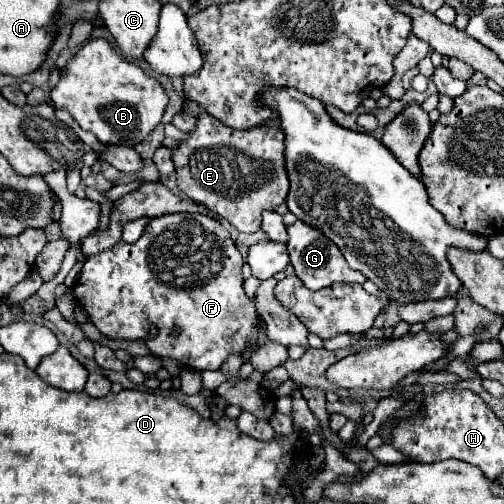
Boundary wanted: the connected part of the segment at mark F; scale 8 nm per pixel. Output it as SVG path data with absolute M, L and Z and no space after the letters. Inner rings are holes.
M174 213L174 215L164 215L164 217L154 217L148 221L148 225L144 227L144 233L142 237L128 245L124 241L118 241L112 249L106 249L98 255L92 255L88 257L82 273L78 275L78 281L74 283L74 299L76 303L88 313L88 317L92 319L92 323L100 329L100 333L104 333L106 337L110 339L144 339L144 343L148 345L148 349L152 351L152 355L156 357L172 357L172 359L178 359L182 365L186 365L188 369L196 369L196 371L216 371L220 369L220 365L228 359L228 355L232 353L244 353L246 345L250 341L256 341L258 339L258 331L264 327L264 323L260 321L260 315L256 313L256 307L254 307L254 301L250 301L244 293L244 281L240 277L240 271L242 271L242 257L234 245L234 241L230 239L230 233L226 231L226 227L214 219L214 217L208 217L208 215L200 215L200 213L194 213L194 215L182 215L182 213ZM178 325L182 331L178 337L172 337L172 327ZM150 327L156 327L158 329L158 335L156 337L150 337Z

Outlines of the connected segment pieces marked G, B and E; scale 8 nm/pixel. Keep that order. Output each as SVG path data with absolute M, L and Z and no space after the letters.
M296 221L288 227L288 251L290 251L290 261L292 261L296 277L310 291L318 291L322 287L338 283L338 273L358 273L348 267L346 259L342 257L342 253L330 239L326 239L318 229L314 229L302 221Z
M92 39L82 45L80 53L74 59L70 59L70 63L62 69L62 77L58 85L50 91L50 97L56 109L68 109L76 119L76 123L84 131L92 131L100 143L126 145L126 147L136 147L138 143L146 141L148 135L160 125L168 105L168 95L160 85L160 81L146 75L142 67L134 65L132 61L122 59L106 39Z
M204 113L198 117L196 131L192 131L190 137L180 143L178 149L174 149L172 159L176 163L178 179L182 183L182 193L188 199L200 205L206 205L210 211L228 219L242 233L258 231L262 211L274 211L280 203L286 201L286 195L290 189L290 181L286 173L286 159L284 159L284 131L272 125L240 131L240 129L226 127L212 115Z

